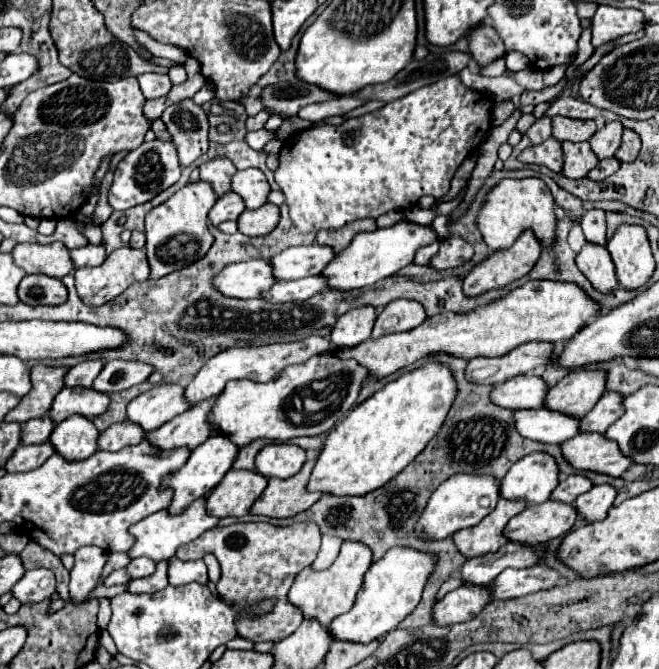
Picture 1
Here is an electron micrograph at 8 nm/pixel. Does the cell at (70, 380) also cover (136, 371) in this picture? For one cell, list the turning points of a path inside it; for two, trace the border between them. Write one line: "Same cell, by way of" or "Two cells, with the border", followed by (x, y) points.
Two cells, with the border (92, 387), (95, 378), (99, 375), (99, 372), (101, 372), (104, 365)

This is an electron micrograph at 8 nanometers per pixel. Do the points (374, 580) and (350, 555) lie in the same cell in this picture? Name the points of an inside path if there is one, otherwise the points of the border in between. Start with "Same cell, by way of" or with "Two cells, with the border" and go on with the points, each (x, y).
Two cells, with the border (328, 627), (337, 616), (348, 612), (352, 605), (355, 605), (357, 592), (359, 592), (359, 588), (363, 584), (364, 575), (374, 561)

